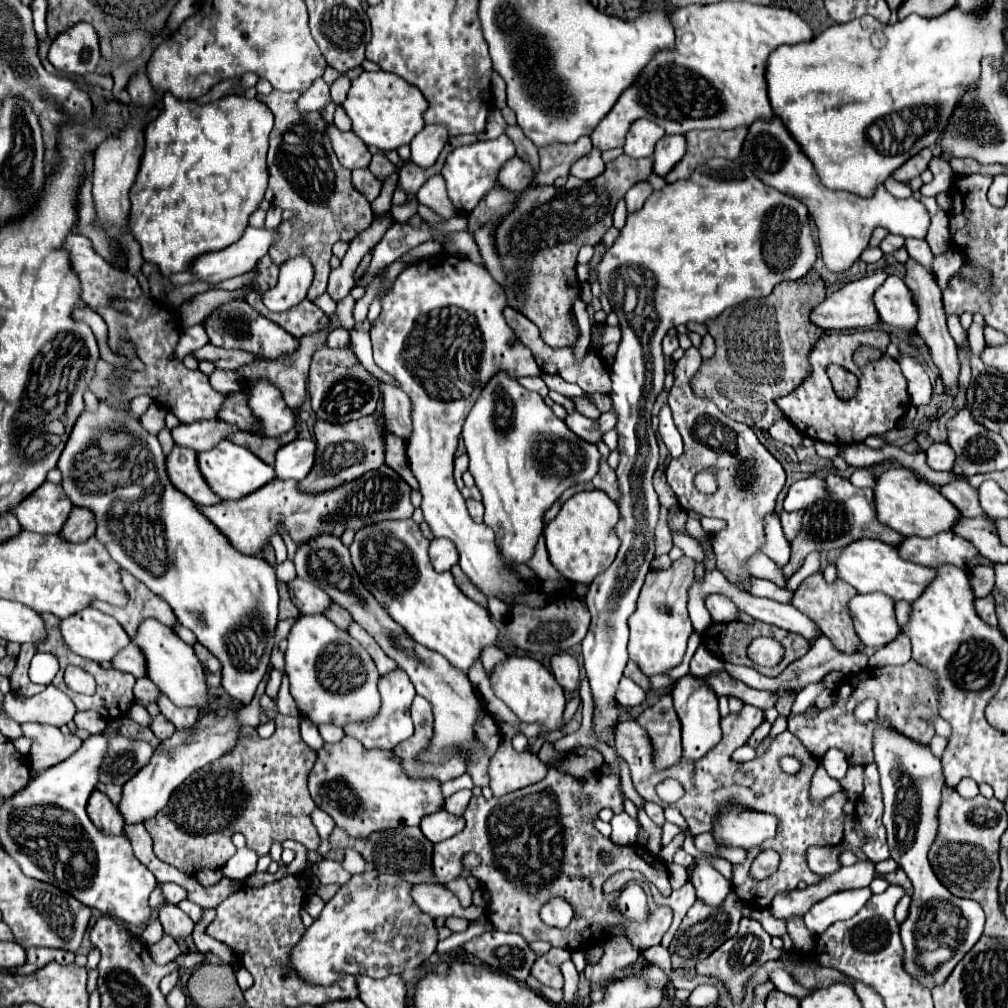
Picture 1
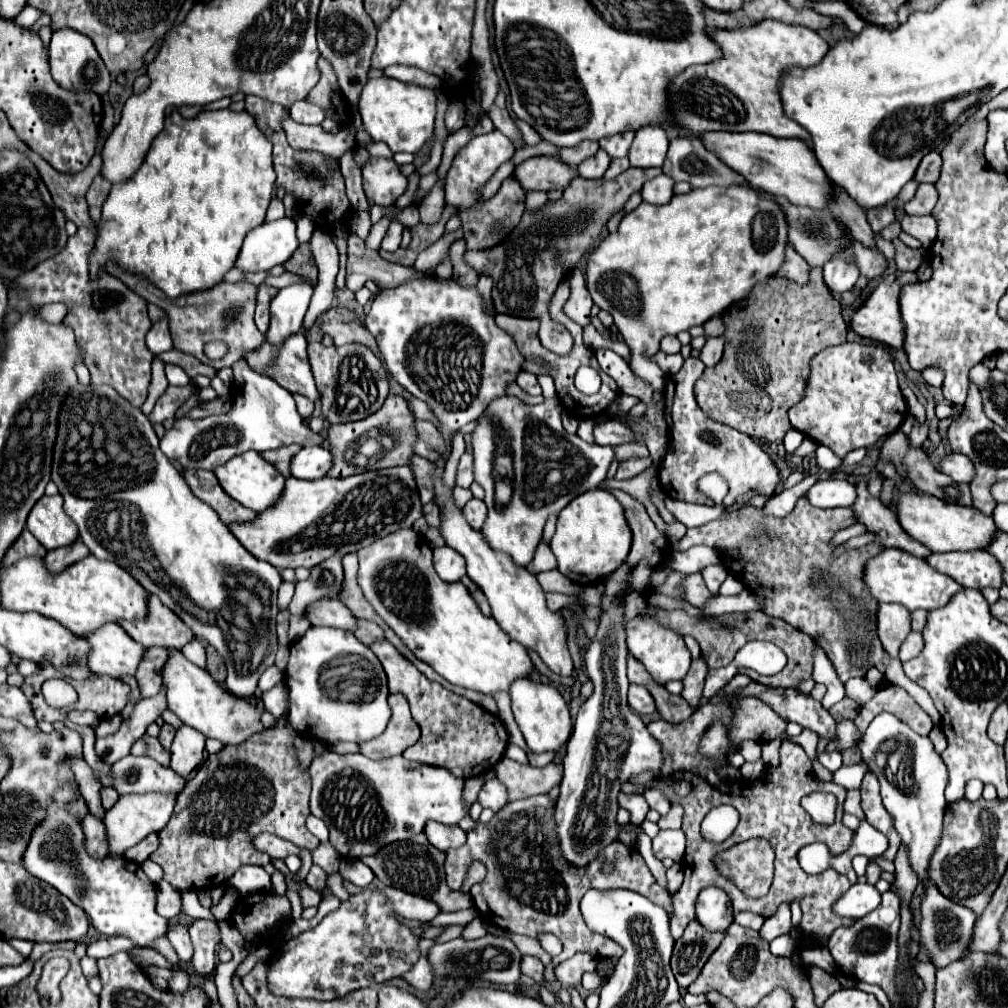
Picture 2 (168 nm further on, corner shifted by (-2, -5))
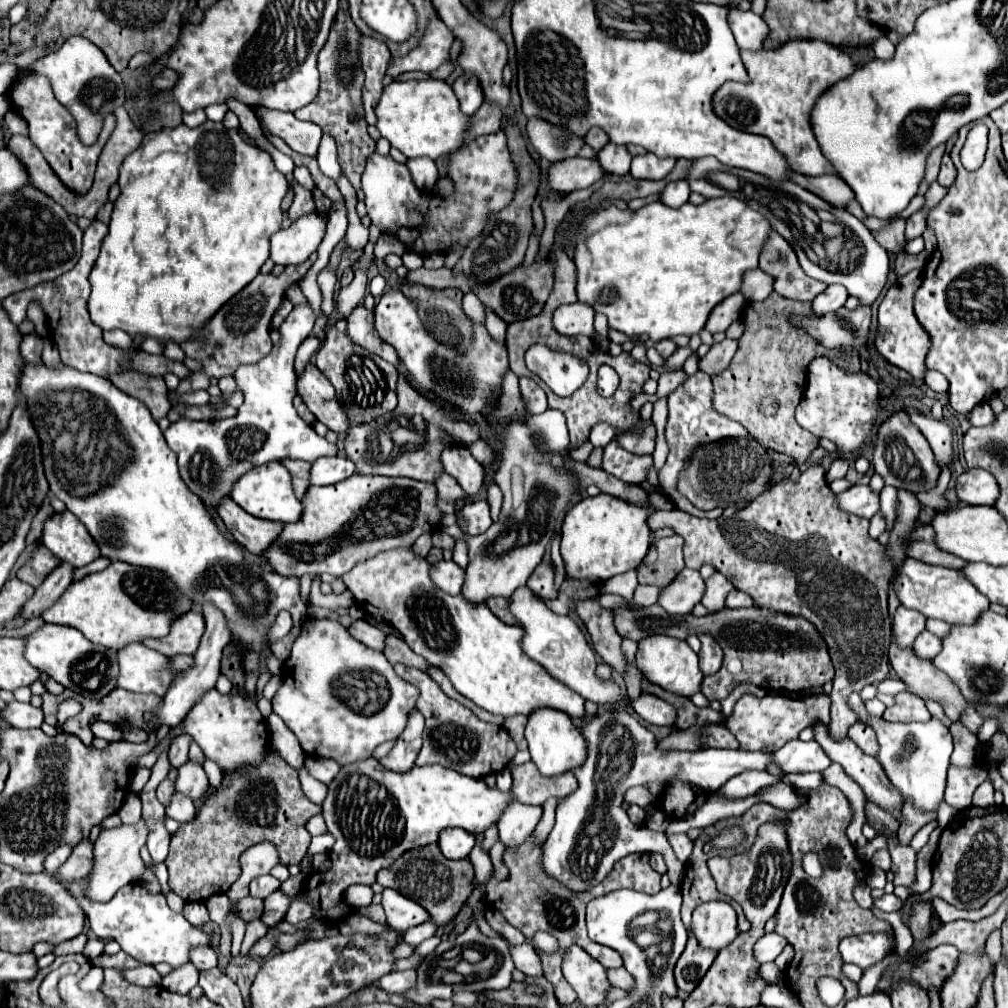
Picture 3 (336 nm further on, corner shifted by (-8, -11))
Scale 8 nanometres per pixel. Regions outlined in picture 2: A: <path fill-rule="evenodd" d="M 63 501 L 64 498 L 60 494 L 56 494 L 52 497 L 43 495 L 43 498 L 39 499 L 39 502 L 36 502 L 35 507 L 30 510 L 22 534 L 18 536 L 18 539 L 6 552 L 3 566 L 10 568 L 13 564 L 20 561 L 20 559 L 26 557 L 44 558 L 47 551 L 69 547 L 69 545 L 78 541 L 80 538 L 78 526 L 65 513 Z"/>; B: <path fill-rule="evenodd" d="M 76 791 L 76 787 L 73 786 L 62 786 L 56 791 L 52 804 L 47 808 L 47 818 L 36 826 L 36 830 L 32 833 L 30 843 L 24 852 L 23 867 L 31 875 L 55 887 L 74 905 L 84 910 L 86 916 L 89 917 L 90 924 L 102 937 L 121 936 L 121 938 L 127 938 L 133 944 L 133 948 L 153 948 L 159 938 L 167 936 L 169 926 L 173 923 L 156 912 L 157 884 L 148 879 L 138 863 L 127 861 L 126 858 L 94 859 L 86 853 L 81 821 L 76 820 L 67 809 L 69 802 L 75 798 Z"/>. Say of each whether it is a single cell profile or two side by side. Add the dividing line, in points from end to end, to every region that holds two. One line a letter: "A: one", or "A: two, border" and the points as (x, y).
A: two, border (24, 528), (36, 539), (47, 550)
B: one

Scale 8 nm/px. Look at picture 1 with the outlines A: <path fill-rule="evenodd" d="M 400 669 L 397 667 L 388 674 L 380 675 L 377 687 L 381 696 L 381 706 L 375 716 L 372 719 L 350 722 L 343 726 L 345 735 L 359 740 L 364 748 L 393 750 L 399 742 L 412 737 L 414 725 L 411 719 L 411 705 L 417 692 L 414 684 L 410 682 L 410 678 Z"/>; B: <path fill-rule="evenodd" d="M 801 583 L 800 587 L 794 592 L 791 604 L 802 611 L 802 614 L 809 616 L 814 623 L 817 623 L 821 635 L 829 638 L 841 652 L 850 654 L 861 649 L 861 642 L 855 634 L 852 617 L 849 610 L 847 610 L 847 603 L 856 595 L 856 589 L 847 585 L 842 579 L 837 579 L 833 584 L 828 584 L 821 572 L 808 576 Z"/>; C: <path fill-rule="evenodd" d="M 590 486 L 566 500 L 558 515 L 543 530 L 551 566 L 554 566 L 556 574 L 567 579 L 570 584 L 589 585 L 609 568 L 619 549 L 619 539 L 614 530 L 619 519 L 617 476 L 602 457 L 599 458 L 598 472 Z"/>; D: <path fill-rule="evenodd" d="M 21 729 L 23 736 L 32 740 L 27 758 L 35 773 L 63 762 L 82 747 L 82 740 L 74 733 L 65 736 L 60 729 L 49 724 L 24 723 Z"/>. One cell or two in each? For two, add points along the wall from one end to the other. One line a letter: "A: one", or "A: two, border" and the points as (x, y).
A: one
B: one
C: two, border (591, 487), (602, 490), (616, 501)
D: one

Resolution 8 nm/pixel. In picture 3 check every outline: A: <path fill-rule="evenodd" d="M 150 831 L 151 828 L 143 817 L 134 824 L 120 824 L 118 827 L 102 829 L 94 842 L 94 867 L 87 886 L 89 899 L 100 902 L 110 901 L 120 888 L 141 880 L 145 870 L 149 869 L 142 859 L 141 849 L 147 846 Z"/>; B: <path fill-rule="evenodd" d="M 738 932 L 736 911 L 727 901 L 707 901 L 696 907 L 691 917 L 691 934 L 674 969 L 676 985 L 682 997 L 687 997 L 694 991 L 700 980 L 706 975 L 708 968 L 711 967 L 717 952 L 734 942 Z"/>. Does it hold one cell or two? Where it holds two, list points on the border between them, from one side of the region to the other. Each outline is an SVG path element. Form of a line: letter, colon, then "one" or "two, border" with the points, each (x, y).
A: one
B: two, border (690, 934), (700, 945), (711, 948), (716, 952)

